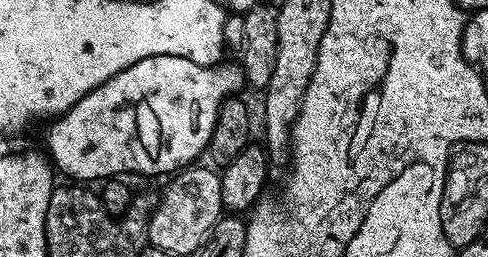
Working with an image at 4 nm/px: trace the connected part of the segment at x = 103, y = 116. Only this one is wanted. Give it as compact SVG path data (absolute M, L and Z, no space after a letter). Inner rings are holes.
M145 61L127 67L114 78L106 80L101 87L95 87L89 95L82 97L69 111L59 116L48 131L51 166L72 179L108 181L113 177L124 177L120 175L164 175L167 171L195 164L199 160L196 158L209 150L216 120L225 106L224 98L239 83L241 85L242 71L239 66L203 67L197 63L176 61L173 67L167 67L164 63L167 62Z

